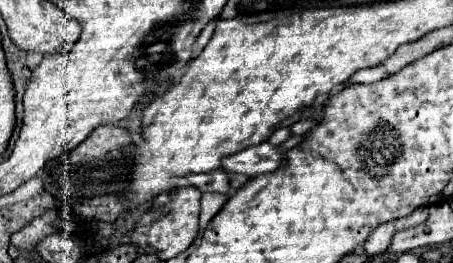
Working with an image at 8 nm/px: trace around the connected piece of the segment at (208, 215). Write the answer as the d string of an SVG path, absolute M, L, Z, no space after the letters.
M203 194L201 198L201 220L199 220L199 232L197 238L201 239L207 224L211 218L221 210L221 206L227 202L225 194Z

